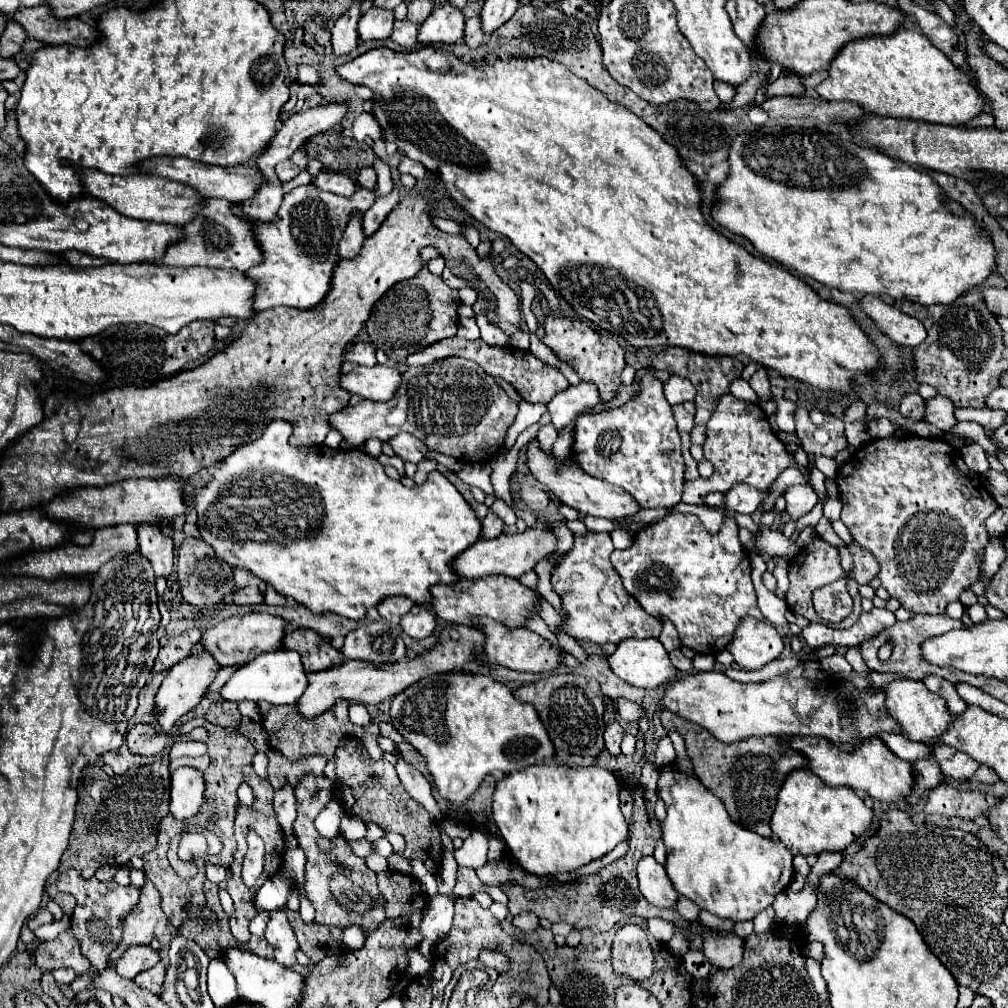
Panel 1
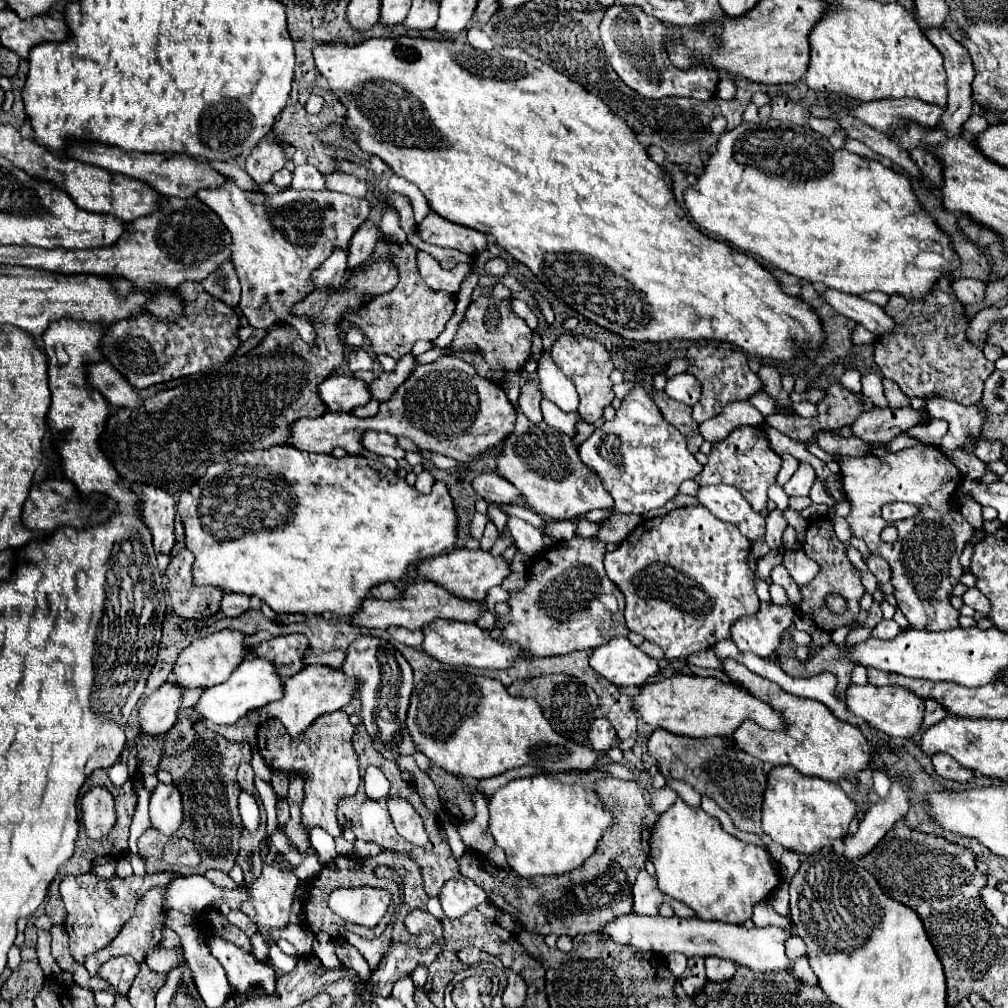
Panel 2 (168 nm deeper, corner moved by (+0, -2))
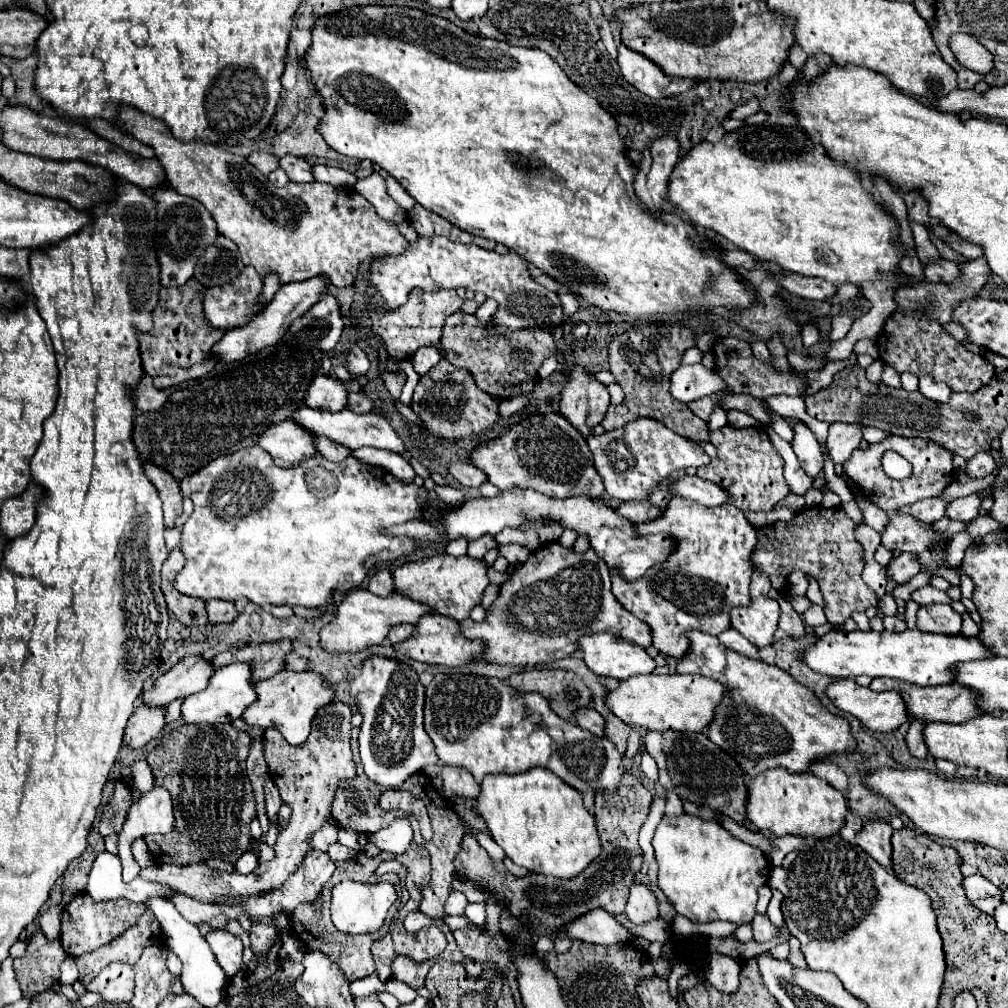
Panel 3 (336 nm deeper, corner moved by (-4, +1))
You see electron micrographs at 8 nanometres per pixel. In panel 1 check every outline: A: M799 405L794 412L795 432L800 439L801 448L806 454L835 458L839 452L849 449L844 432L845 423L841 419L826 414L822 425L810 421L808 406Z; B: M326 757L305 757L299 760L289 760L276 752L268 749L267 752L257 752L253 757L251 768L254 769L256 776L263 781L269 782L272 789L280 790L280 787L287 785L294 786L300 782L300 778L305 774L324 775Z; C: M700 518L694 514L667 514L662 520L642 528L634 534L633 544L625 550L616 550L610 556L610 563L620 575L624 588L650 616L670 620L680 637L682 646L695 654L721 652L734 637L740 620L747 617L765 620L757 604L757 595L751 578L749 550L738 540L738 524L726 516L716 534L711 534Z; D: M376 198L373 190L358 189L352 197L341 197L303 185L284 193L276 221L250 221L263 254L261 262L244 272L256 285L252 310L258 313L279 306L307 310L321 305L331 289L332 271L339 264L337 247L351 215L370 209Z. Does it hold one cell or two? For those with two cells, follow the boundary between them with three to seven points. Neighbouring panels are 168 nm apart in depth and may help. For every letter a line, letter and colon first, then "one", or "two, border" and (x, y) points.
A: one
B: two, border (267, 752), (268, 763), (266, 771), (269, 781)
C: one
D: one

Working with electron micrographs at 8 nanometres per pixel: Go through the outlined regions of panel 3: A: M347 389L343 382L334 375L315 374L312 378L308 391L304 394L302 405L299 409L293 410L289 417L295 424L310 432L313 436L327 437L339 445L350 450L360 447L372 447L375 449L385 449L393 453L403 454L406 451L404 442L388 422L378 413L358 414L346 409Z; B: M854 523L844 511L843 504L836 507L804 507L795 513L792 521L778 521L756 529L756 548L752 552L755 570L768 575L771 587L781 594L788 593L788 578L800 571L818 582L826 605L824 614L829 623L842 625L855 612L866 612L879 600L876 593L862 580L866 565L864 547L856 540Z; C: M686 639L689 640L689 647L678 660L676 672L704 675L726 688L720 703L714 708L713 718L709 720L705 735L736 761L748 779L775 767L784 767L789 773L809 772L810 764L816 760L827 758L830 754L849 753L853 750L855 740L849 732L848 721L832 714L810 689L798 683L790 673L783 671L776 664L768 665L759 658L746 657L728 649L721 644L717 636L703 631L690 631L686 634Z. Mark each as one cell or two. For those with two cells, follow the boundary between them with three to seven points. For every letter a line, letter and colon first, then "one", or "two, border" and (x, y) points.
A: two, border (302, 405), (330, 412), (345, 409)
B: one
C: one

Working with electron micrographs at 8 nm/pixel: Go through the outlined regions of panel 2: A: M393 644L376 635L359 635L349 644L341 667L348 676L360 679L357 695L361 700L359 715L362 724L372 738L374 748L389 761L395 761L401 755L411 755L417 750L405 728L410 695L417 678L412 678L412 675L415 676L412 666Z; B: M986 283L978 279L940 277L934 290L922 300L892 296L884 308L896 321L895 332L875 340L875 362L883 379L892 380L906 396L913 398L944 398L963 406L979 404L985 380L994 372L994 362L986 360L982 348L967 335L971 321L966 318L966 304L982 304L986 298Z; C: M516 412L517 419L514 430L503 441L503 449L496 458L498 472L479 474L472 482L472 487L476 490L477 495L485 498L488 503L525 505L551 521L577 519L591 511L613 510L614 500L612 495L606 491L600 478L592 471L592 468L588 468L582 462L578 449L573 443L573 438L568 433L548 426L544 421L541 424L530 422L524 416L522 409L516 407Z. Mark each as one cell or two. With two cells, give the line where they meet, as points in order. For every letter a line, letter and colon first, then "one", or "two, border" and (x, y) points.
A: one
B: two, border (952, 280), (950, 285), (954, 293), (965, 304)
C: two, border (497, 472), (513, 485), (523, 497), (526, 505)

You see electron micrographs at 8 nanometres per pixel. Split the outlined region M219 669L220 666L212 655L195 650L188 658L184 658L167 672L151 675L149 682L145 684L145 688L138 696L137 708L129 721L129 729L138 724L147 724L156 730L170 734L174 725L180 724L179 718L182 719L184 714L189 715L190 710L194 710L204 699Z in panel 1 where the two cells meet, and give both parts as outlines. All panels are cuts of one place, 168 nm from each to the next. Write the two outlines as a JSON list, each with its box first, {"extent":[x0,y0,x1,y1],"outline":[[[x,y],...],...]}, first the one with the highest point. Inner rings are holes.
[{"extent":[154,651,220,733],"outline":[[[193,651],[188,658],[184,658],[170,670],[164,681],[161,683],[160,689],[156,693],[154,699],[155,712],[159,729],[164,733],[171,732],[176,724],[180,724],[179,718],[183,718],[184,714],[189,715],[190,710],[194,710],[204,696],[209,692],[210,683],[214,680],[220,666],[212,655],[205,651]]]},{"extent":[129,672,167,730],"outline":[[[161,672],[149,677],[149,682],[145,684],[145,688],[141,690],[138,696],[137,708],[131,721],[129,721],[129,729],[138,724],[147,724],[147,726],[152,726],[154,729],[160,730],[155,712],[154,699],[166,674],[167,672]]]}]

